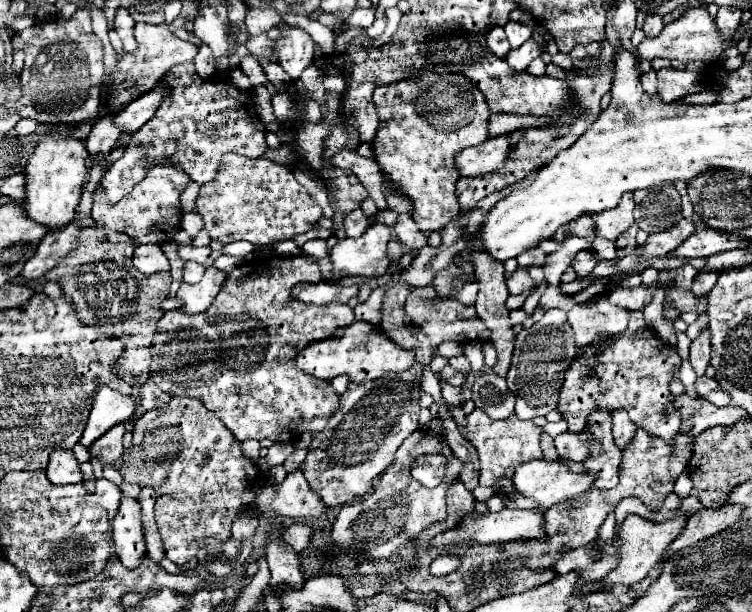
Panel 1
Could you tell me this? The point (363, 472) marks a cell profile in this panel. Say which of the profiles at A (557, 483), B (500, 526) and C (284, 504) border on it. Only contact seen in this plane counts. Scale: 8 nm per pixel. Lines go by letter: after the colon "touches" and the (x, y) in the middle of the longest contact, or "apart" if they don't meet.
A: apart
B: apart
C: touches (312, 488)

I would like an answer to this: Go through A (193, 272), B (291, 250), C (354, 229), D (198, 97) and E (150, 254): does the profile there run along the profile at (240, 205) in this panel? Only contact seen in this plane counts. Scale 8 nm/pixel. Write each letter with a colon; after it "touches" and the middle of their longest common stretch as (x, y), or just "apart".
A: apart
B: touches (283, 240)
C: apart
D: touches (219, 163)
E: apart

